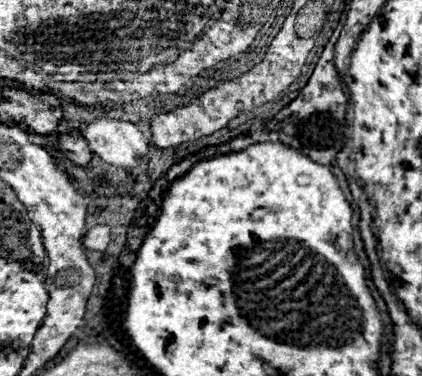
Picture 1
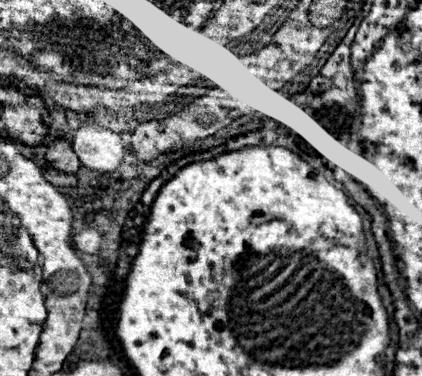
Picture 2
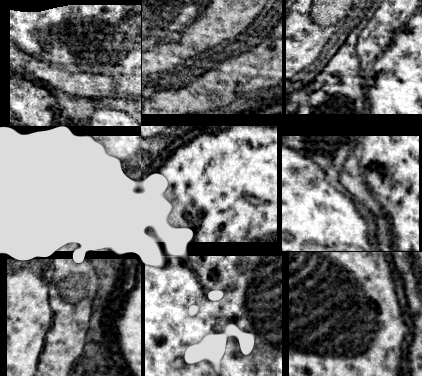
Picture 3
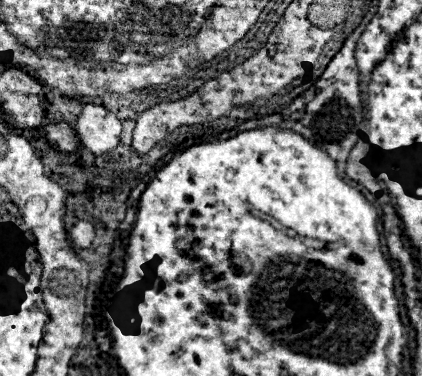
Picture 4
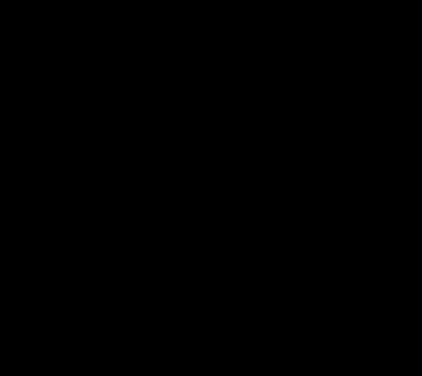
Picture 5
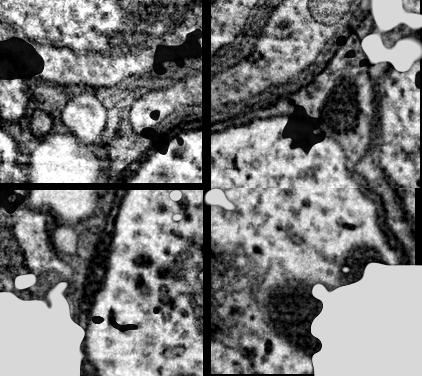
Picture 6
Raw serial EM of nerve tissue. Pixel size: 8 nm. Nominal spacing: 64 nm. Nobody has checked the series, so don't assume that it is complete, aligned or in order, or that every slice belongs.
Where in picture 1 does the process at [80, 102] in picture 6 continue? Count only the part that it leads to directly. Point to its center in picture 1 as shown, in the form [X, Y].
[117, 142]

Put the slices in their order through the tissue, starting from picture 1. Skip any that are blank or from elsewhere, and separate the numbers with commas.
1, 2, 3, 4, 6

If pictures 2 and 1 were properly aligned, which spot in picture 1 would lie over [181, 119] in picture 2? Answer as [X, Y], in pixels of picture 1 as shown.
[193, 110]

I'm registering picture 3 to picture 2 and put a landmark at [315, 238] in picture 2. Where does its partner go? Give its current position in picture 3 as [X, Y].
[314, 241]

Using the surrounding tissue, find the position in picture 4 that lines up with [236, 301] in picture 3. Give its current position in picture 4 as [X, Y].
[233, 296]

